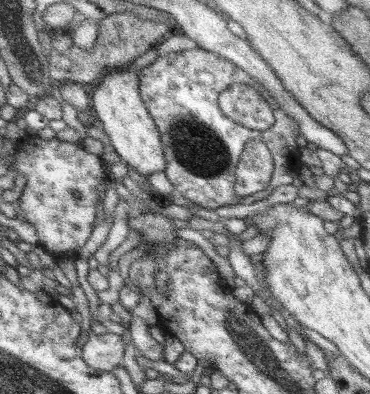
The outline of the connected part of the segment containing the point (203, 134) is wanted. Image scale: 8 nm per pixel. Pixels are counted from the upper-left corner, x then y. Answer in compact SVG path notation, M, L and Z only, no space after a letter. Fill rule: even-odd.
M197 47L178 53L170 52L165 56L158 56L151 64L137 69L137 75L139 76L141 99L154 119L162 140L164 157L166 158L165 174L168 182L172 184L174 193L180 194L206 210L214 211L219 207L238 205L242 202L246 205L252 205L267 198L276 186L293 184L294 179L302 172L301 152L298 144L296 144L296 139L300 132L298 125L278 106L278 103L261 84L254 82L244 70L234 66L229 60ZM234 84L250 86L268 100L275 116L275 123L270 129L266 131L249 130L247 127L241 126L231 118L228 118L220 110L218 106L220 93ZM250 140L260 140L268 148L273 157L273 176L264 191L248 196L241 202L236 197L236 193L234 193L235 172L244 146Z

